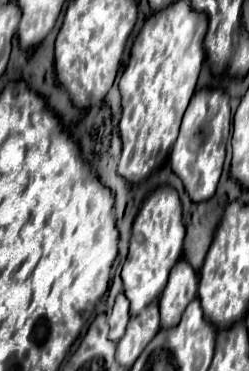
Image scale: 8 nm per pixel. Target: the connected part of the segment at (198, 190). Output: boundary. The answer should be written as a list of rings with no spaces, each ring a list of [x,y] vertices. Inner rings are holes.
[[[207,87],[197,91],[191,97],[191,103],[183,115],[181,131],[171,151],[171,167],[183,181],[185,191],[193,201],[205,201],[213,197],[225,161],[225,143],[229,129],[231,129],[229,95],[221,89],[207,89]]]

